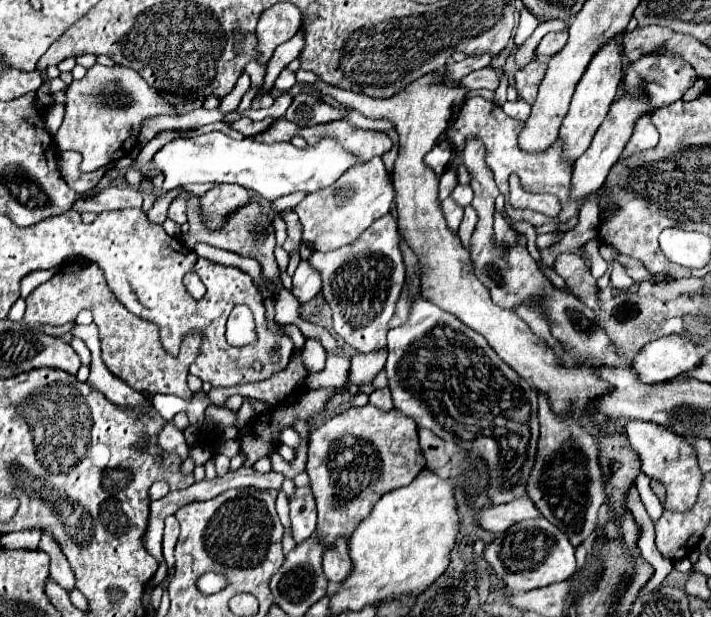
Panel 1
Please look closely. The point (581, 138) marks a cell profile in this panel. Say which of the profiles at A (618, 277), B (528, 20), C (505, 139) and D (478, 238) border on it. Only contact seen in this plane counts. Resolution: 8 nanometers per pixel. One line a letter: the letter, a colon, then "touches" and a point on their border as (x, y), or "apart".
A: apart
B: apart
C: touches (560, 153)
D: apart

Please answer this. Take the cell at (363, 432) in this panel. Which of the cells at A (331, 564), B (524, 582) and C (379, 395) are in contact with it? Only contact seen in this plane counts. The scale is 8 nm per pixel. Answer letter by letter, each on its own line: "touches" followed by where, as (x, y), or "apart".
A: touches (335, 540)
B: apart
C: touches (380, 408)

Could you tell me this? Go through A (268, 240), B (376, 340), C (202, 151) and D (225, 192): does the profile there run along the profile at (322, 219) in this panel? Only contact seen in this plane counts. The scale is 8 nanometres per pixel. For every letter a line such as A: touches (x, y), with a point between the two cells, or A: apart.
A: apart
B: touches (355, 239)
C: touches (335, 181)
D: apart

